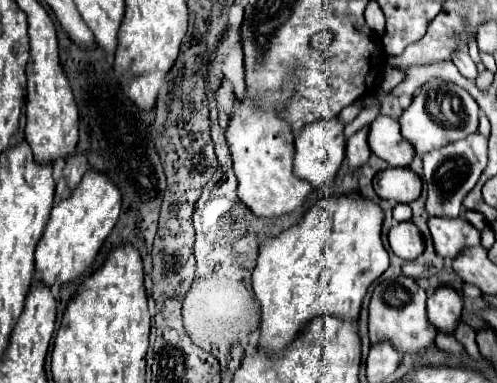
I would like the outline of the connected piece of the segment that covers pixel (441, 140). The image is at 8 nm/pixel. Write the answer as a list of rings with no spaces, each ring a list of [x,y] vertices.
[[[434,78],[420,88],[420,94],[412,100],[410,108],[402,112],[398,122],[402,126],[402,136],[414,146],[416,154],[424,156],[436,148],[464,140],[466,136],[478,132],[478,112],[480,108],[476,100],[464,88]]]

